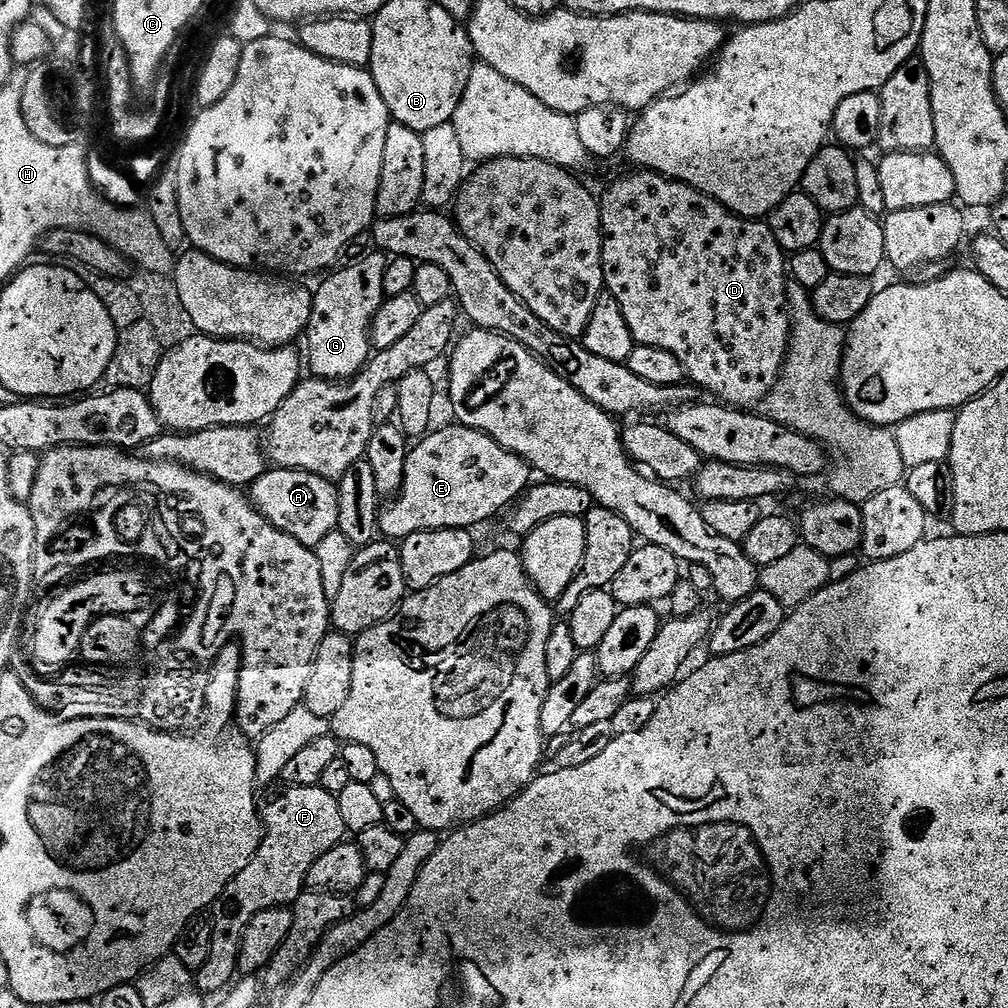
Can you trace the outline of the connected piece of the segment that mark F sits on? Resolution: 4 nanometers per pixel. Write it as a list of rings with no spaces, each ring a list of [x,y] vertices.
[[[314,784],[283,790],[281,796],[263,805],[264,837],[254,858],[250,858],[250,866],[228,883],[211,913],[214,942],[210,942],[210,958],[194,976],[195,987],[201,993],[223,993],[237,979],[240,943],[252,917],[268,908],[288,908],[293,904],[306,890],[310,866],[345,839],[340,802],[333,793]]]

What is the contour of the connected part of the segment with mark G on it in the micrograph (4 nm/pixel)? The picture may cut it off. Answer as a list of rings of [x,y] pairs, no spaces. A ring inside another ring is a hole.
[[[383,255],[380,256],[364,256],[349,268],[337,267],[328,274],[333,276],[325,275],[320,289],[315,289],[312,297],[312,313],[306,329],[306,339],[308,338],[306,364],[307,367],[308,364],[312,367],[313,377],[343,382],[355,376],[368,363],[372,319],[376,317],[376,311],[386,299],[384,294],[386,260]]]

